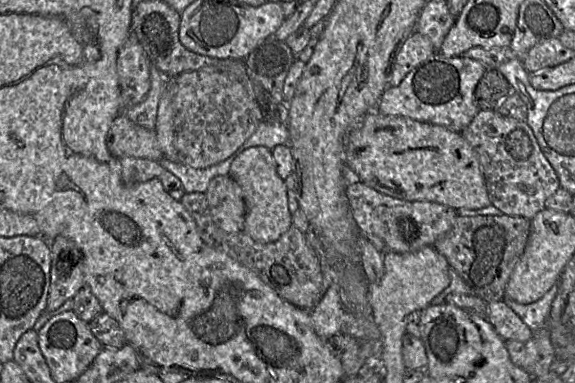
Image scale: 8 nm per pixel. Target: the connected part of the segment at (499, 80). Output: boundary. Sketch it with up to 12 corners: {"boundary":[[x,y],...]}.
{"boundary":[[488,68],[475,88],[480,109],[495,110],[515,91],[497,68]]}

